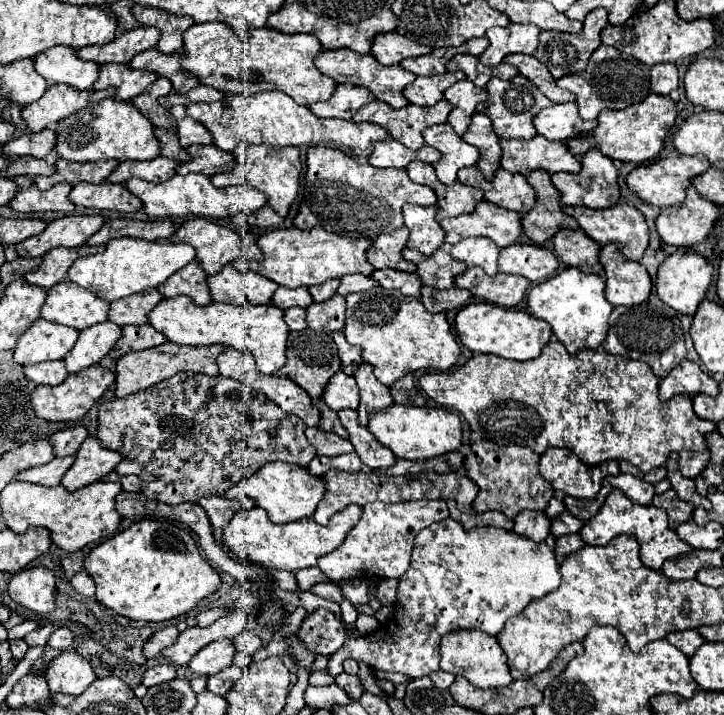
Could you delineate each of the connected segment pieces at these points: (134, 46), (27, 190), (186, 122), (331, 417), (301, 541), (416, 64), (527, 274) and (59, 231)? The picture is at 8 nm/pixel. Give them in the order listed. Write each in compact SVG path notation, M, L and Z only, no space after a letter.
M137 27L117 35L107 45L89 45L77 51L81 59L103 63L129 63L137 53L153 49L159 41L161 33L155 27Z
M15 177L15 183L19 185L17 197L9 203L17 213L29 213L29 211L75 211L77 207L69 201L71 183L63 181L49 191L39 191L35 181L31 177Z
M173 107L171 115L177 121L177 137L183 147L189 147L193 143L201 143L201 145L213 143L213 135L201 123L197 123L193 117L189 117L185 113L185 107Z
M321 399L315 401L315 405L317 405L319 411L321 411L321 423L319 423L319 427L321 427L323 431L331 431L331 433L337 433L337 435L341 435L343 439L347 439L349 433L343 429L337 413L331 411L331 409L327 409L327 405L325 405Z
M349 505L347 509L335 513L327 525L317 525L313 519L299 519L295 523L277 525L273 523L261 507L249 511L239 511L223 533L223 543L243 561L257 563L267 569L285 569L295 573L297 569L317 565L317 559L335 551L347 537L347 533L359 523L363 509L359 505Z
M439 47L439 49L433 49L429 55L405 59L401 67L415 75L439 75L439 73L445 73L445 65L449 57L451 57L451 47Z
M515 243L501 249L499 271L521 275L531 283L543 283L559 273L559 261L551 249L533 243Z
M71 215L55 219L47 229L17 247L19 257L43 257L53 247L81 247L93 233L101 229L105 219L101 215Z

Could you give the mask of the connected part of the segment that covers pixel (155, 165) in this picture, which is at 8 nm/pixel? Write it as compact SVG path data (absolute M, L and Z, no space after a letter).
M163 155L151 161L127 161L119 163L119 167L107 177L109 183L127 183L131 177L139 177L151 183L163 183L175 175L179 161L167 159Z

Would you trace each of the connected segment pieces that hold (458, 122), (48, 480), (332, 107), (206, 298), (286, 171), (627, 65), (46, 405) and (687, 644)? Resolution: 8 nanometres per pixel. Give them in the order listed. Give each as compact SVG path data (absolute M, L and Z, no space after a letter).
M457 81L445 91L445 99L451 101L453 111L449 113L449 123L453 125L457 135L463 135L471 125L471 117L475 113L475 105L487 99L487 91L473 85L471 81Z
M55 457L53 461L45 463L45 465L39 465L39 467L33 467L33 469L27 469L23 475L17 475L15 479L17 481L29 481L29 483L39 483L39 485L59 485L63 475L67 473L67 469L73 465L75 457Z
M343 83L335 89L331 99L311 105L311 111L323 119L339 117L339 119L353 119L359 107L371 103L375 97L365 87Z
M191 261L177 273L173 273L163 285L157 287L163 297L175 297L175 295L189 295L195 305L209 305L211 293L207 285L207 273L199 265L199 261Z
M239 145L235 149L237 165L233 171L213 175L211 181L215 187L229 187L229 185L241 185L247 183L259 191L263 191L269 197L269 207L273 207L281 217L287 217L291 205L297 199L299 191L299 177L303 171L299 149L297 147L285 147L285 149L267 149L265 145Z
M601 45L595 49L595 53L589 59L589 65L581 73L571 73L561 79L557 79L557 85L561 89L567 89L577 95L579 115L583 119L597 119L597 115L603 109L627 109L629 105L635 105L643 101L651 93L651 77L649 77L649 65L637 61L635 57L623 55L615 47Z
M95 365L91 369L85 369L83 373L77 375L69 375L61 385L57 387L47 387L47 385L37 385L33 395L31 395L31 403L33 409L39 417L47 419L47 421L77 421L81 419L93 405L95 401L109 389L109 385L115 383L115 373L107 367Z
M689 629L689 631L675 631L675 633L669 633L667 635L667 641L673 643L677 649L681 649L687 657L691 657L703 643L705 639L695 631L695 629Z

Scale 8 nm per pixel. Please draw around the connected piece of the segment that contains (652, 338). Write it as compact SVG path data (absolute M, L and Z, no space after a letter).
M649 303L615 307L609 317L609 333L607 339L603 341L603 349L613 355L645 361L653 369L653 373L661 379L687 357L679 313L667 305L653 307Z

